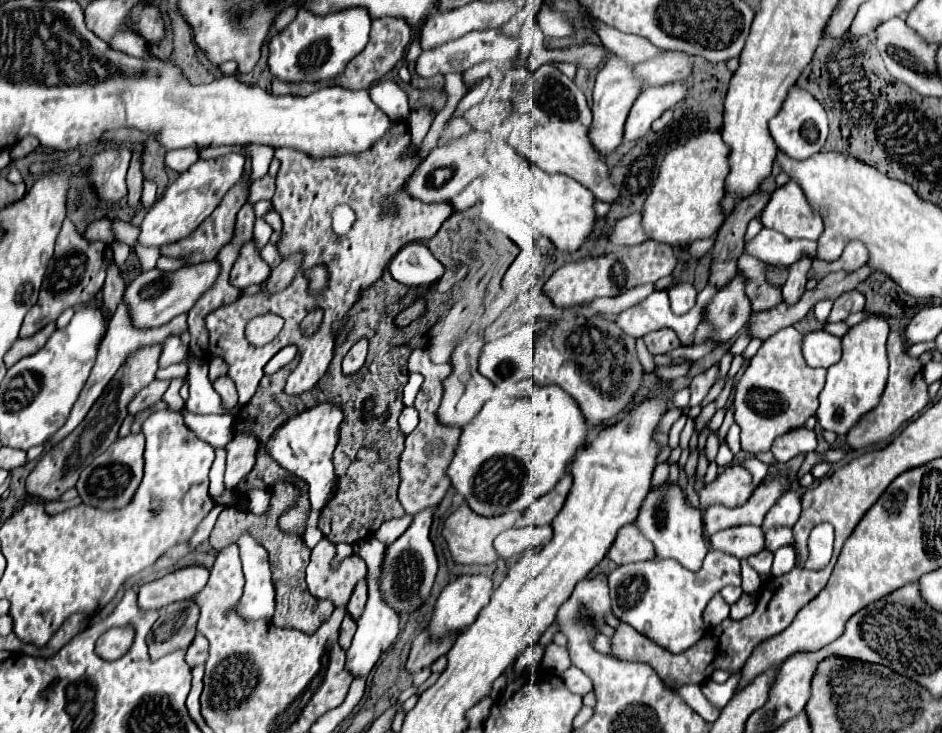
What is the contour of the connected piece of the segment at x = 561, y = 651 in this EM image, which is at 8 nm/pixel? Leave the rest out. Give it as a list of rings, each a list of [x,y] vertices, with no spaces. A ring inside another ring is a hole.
[[[550,643],[546,649],[544,649],[544,659],[542,659],[542,665],[552,671],[554,675],[562,675],[572,663],[570,663],[570,657],[568,657],[568,649],[564,647],[558,647],[556,643]]]

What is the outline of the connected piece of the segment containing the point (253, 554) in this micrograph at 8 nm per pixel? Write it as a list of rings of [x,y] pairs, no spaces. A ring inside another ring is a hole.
[[[248,533],[236,541],[246,577],[238,613],[248,621],[270,619],[274,615],[274,583],[266,549]]]

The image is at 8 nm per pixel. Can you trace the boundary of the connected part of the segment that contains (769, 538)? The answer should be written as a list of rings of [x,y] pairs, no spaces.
[[[772,527],[766,531],[766,549],[776,551],[784,545],[794,545],[794,535],[790,527]]]

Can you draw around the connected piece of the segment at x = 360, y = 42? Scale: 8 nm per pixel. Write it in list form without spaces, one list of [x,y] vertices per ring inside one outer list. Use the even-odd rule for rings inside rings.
[[[304,7],[296,19],[268,43],[270,73],[282,81],[328,81],[344,71],[348,61],[356,57],[368,43],[370,15],[362,7],[344,9],[324,17],[316,17]]]

